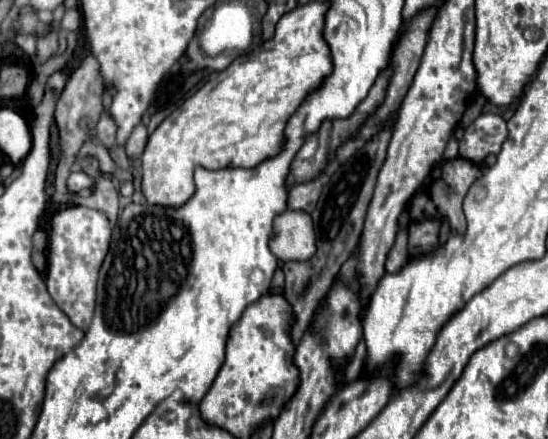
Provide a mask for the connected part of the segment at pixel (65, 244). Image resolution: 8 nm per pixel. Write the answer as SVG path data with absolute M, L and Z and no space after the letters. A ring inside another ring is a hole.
M63 205L51 215L47 235L49 237L45 283L49 295L59 305L59 309L69 317L69 321L85 331L91 325L95 309L95 287L101 263L109 249L111 223L103 211L83 205Z

